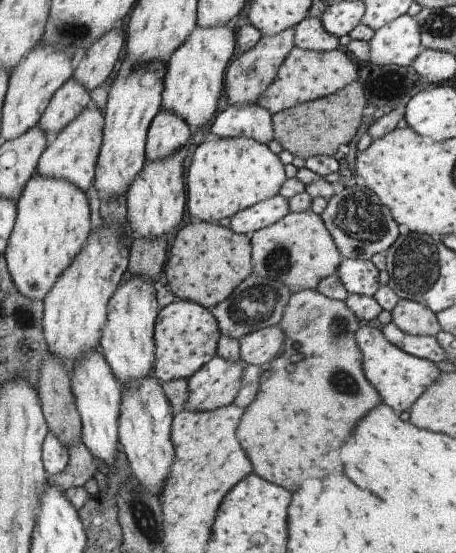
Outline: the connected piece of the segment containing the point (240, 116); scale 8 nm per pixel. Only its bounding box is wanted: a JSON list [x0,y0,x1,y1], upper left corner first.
[211,104,275,145]

